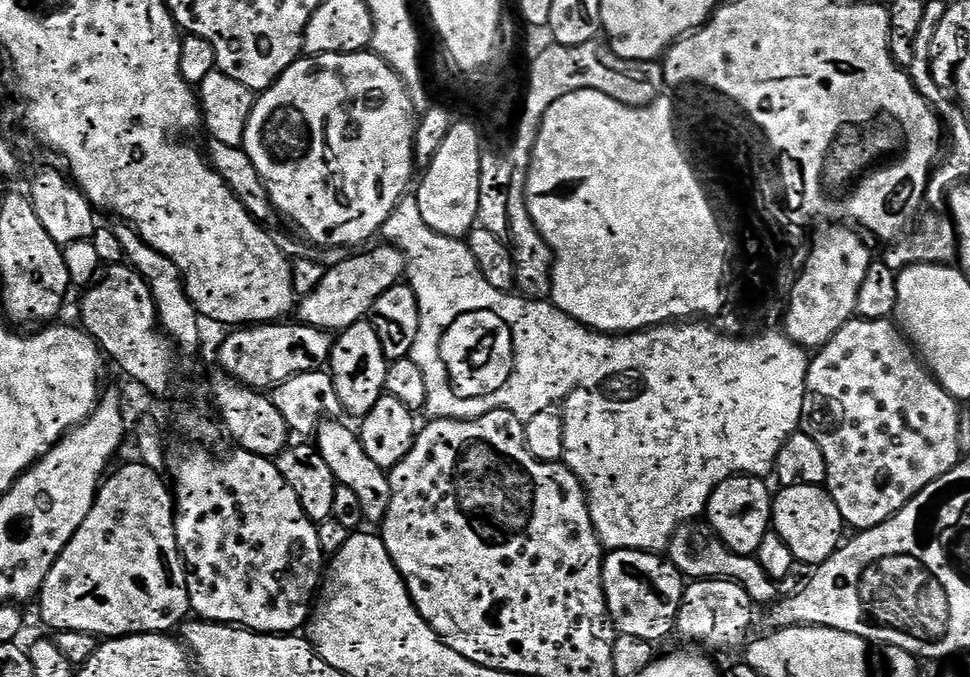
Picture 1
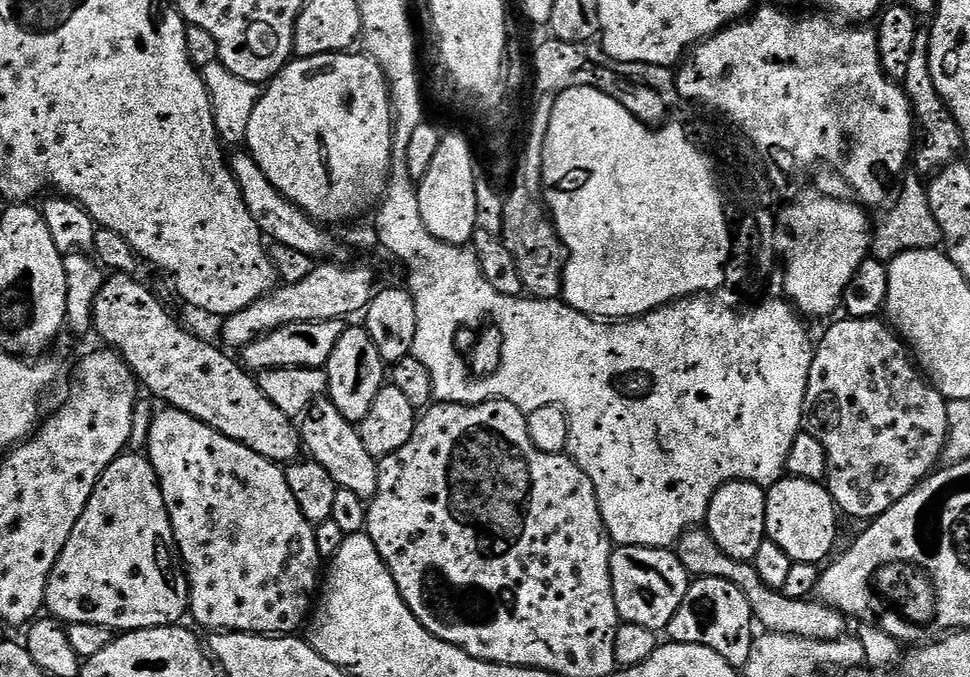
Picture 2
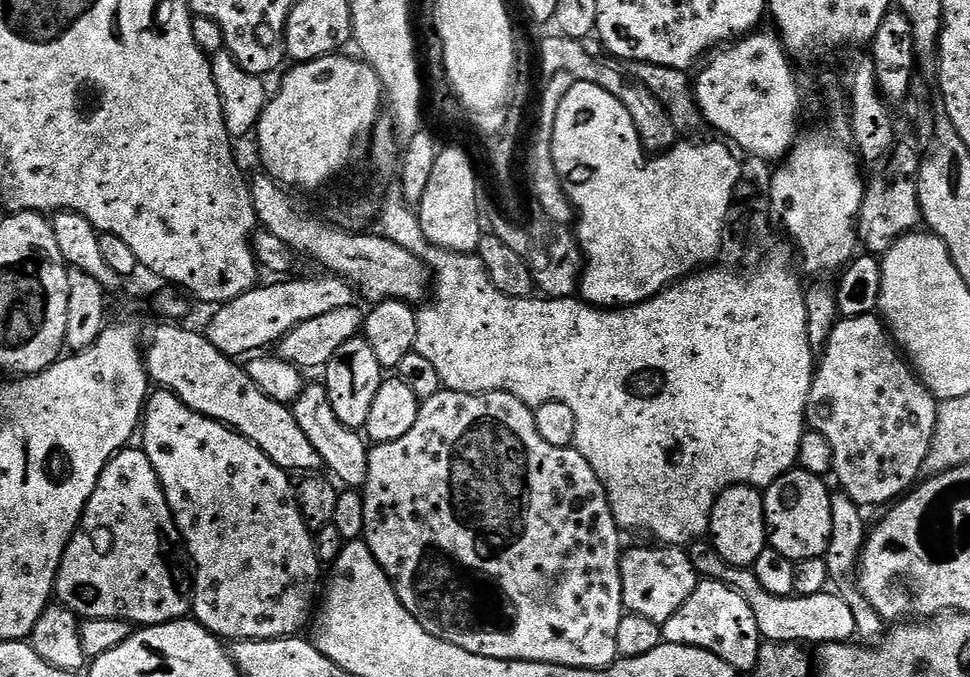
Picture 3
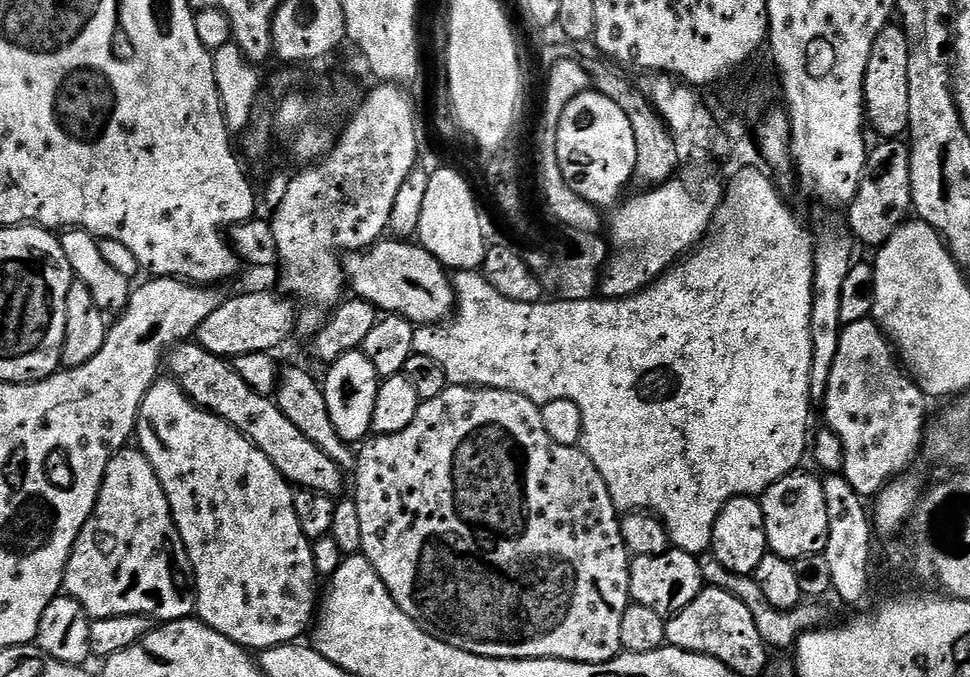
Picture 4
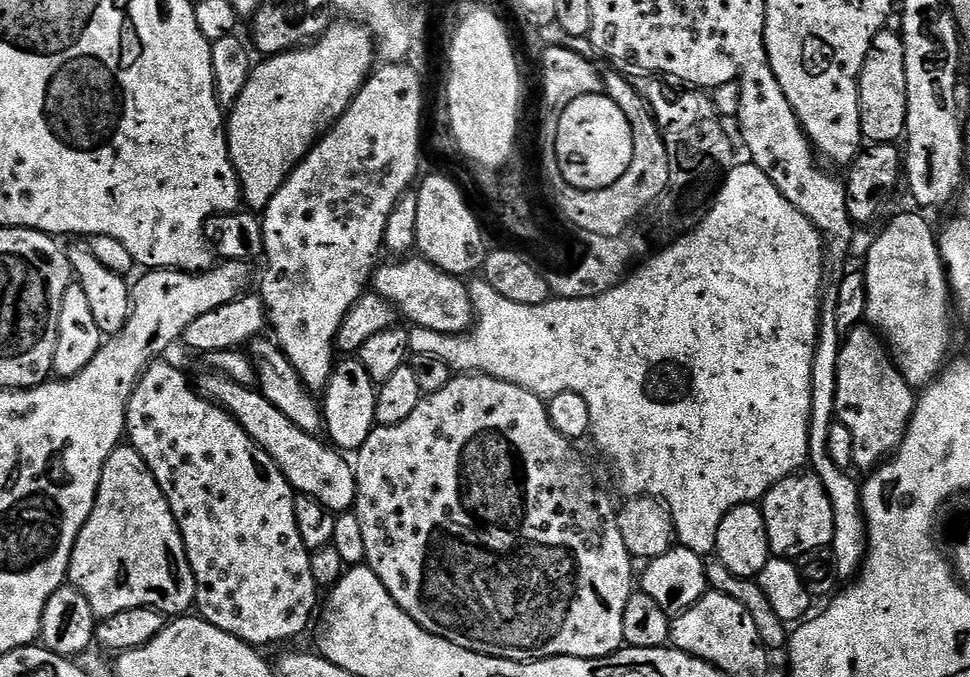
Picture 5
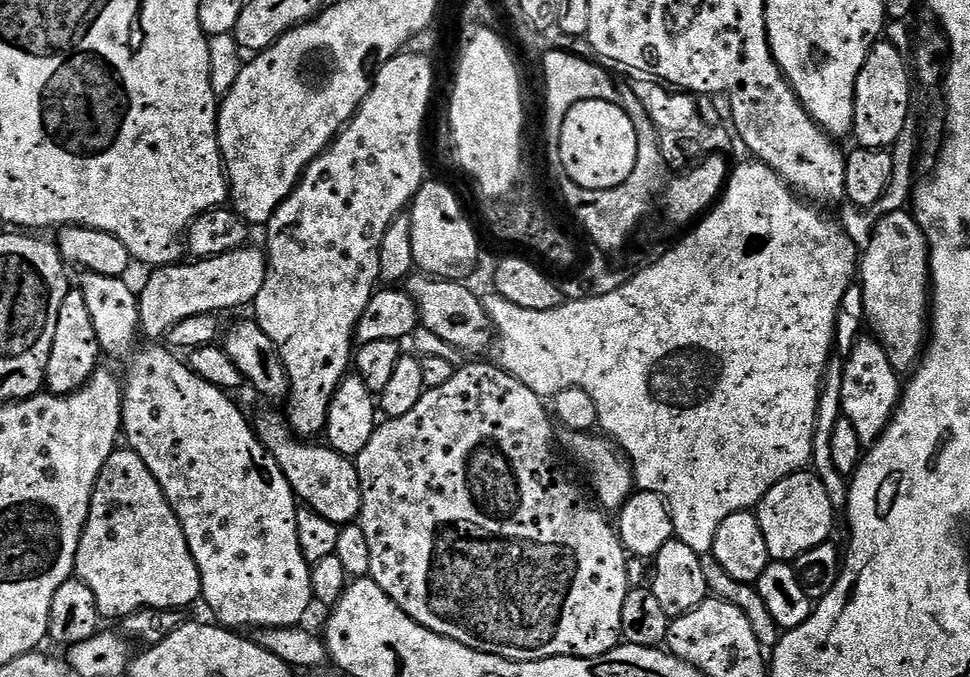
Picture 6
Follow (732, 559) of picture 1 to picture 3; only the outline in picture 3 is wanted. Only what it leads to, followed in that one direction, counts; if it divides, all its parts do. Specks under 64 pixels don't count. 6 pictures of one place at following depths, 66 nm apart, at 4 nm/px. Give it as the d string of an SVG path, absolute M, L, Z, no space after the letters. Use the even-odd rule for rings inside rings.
M693 543L690 555L697 574L709 580L722 582L738 594L742 594L742 598L746 598L746 606L754 610L754 622L758 622L761 637L769 644L846 644L856 636L854 613L850 611L850 606L846 606L843 595L836 593L835 596L831 590L825 590L809 596L793 594L779 597L766 590L762 582L758 582L752 568L739 568L726 562L726 558L722 558L722 554L718 554L711 543Z

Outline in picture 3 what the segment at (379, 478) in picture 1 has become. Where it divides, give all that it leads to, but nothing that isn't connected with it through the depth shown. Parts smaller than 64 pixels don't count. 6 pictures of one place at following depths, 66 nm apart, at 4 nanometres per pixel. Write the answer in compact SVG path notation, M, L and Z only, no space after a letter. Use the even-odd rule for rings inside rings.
M316 382L312 385L309 383L291 405L291 410L298 426L302 426L306 438L310 438L310 446L314 446L314 450L318 450L321 465L325 469L328 467L333 472L331 475L341 485L344 483L345 489L363 489L368 473L369 445L357 429L348 428L342 422L338 422L338 414L334 414L334 406L330 406L328 390L323 383Z

